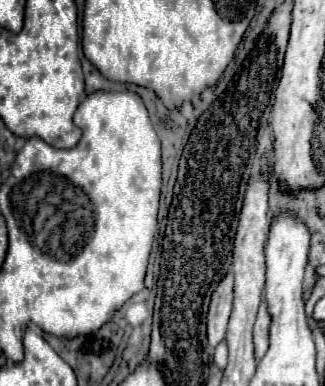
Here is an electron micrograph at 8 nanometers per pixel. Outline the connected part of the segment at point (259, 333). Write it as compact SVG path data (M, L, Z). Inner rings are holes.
M262 302L256 324L254 324L254 346L256 346L254 356L256 356L256 360L260 360L268 350L268 326L270 326L270 316L266 312L266 304Z

